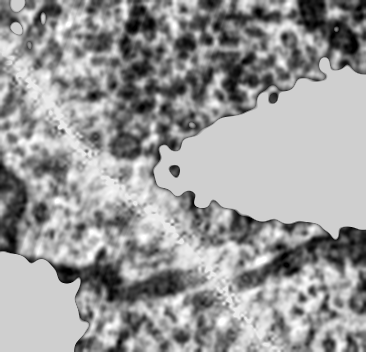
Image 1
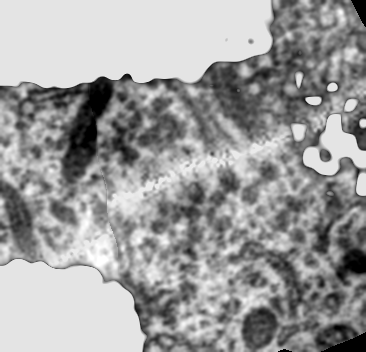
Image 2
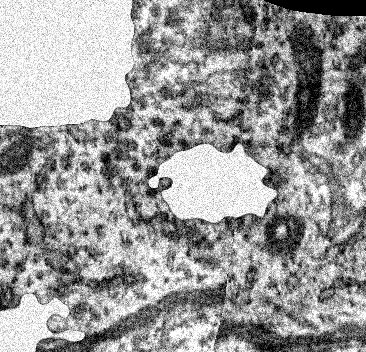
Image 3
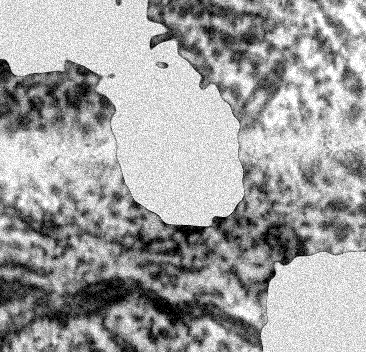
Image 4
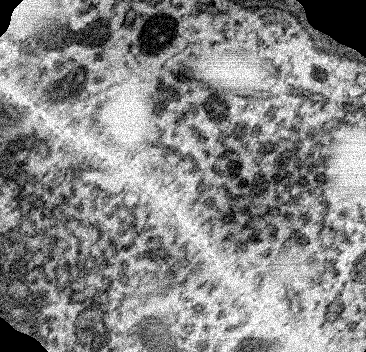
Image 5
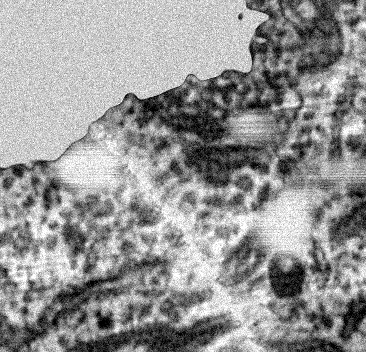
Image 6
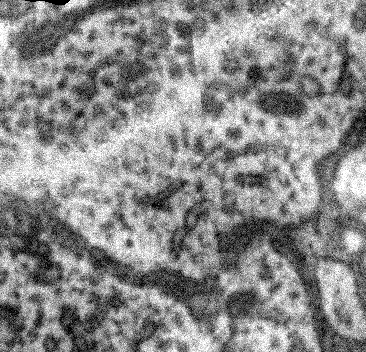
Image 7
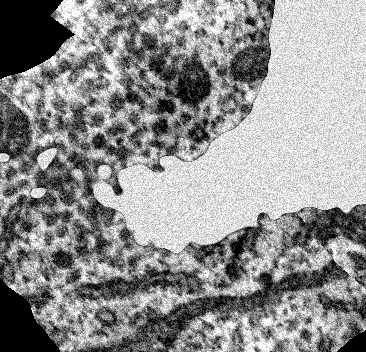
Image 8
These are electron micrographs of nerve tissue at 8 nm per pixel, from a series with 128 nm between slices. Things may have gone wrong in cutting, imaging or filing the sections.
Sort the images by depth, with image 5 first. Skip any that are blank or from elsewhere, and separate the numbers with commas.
5, 6, 2, 3, 4, 8, 1, 7

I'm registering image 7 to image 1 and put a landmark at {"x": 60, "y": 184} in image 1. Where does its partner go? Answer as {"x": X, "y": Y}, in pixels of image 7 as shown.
{"x": 307, "y": 169}

